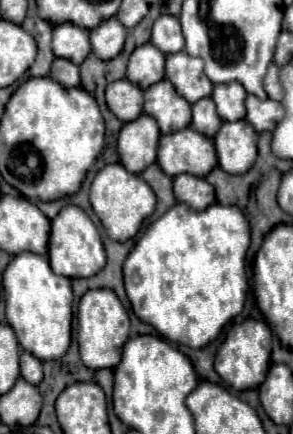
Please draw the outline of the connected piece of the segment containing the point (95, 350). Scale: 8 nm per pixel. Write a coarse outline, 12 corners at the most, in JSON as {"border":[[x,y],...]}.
{"border":[[88,290],[78,304],[80,358],[114,368],[130,336],[118,296]]}

